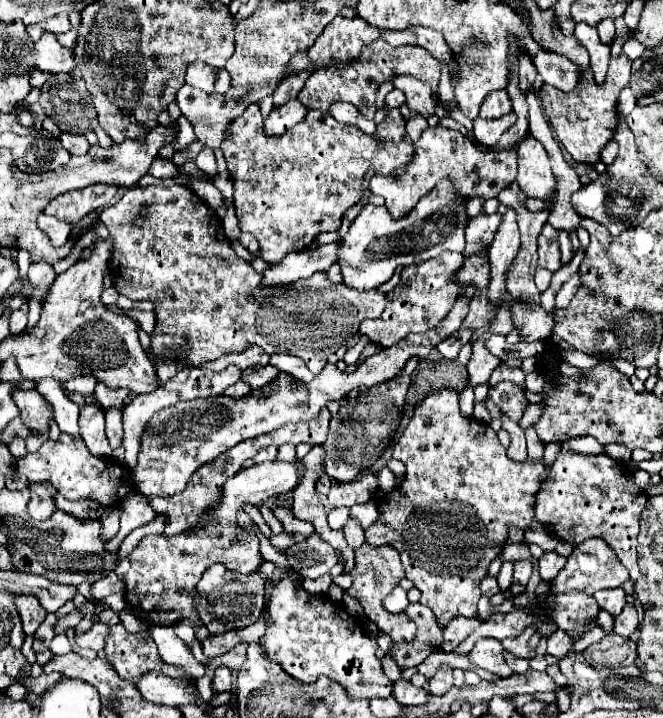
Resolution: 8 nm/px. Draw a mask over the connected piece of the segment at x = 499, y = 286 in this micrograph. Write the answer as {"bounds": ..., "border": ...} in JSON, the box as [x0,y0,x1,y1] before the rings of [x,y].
{"bounds":[489,208,519,298],"border":[[[507,208],[507,212],[501,216],[501,224],[499,224],[499,230],[489,246],[489,262],[491,262],[491,274],[493,274],[493,290],[489,290],[489,296],[495,298],[501,298],[503,290],[505,290],[505,272],[513,260],[513,256],[517,254],[519,250],[519,230],[517,230],[517,222],[515,222],[515,210],[513,208]]]}

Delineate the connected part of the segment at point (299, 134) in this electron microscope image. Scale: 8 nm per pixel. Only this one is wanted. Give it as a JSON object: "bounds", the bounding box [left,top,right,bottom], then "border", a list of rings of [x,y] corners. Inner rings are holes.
{"bounds":[221,104,413,262],"border":[[[249,104],[245,114],[241,114],[241,118],[233,122],[233,126],[229,126],[221,150],[229,160],[229,172],[235,178],[233,198],[239,228],[241,232],[249,232],[257,238],[259,254],[265,262],[275,262],[277,258],[281,258],[281,254],[287,254],[289,250],[305,250],[307,246],[311,246],[317,234],[337,230],[345,210],[359,202],[363,194],[363,176],[369,166],[373,166],[381,174],[389,174],[395,166],[409,162],[409,158],[413,156],[413,140],[405,134],[405,124],[399,108],[391,110],[389,118],[377,124],[377,132],[385,140],[383,148],[377,148],[375,138],[367,136],[359,128],[341,124],[327,112],[309,110],[307,116],[293,130],[287,130],[281,136],[267,136],[263,132],[263,114],[259,104]],[[239,174],[251,174],[251,180],[247,176],[247,180],[243,182]]]}

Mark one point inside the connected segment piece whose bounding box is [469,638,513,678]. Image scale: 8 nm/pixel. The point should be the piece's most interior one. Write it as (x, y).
(488, 653)

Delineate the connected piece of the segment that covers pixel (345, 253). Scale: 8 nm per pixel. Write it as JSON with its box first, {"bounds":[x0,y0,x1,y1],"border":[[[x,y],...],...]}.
{"bounds":[337,182,469,290],"border":[[[439,182],[433,194],[427,194],[417,202],[417,206],[401,220],[393,220],[385,206],[363,206],[361,214],[351,222],[339,246],[337,264],[341,266],[343,284],[353,290],[371,290],[385,284],[397,266],[409,266],[413,262],[423,262],[439,256],[445,250],[463,252],[465,236],[463,228],[469,216],[463,210],[465,198],[453,194],[449,182]]]}

